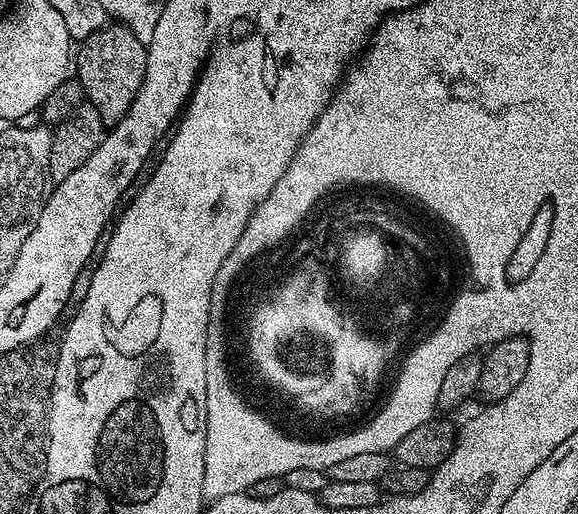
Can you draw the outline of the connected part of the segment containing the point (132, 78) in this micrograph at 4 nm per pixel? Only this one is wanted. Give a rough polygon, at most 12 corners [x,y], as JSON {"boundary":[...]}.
{"boundary":[[123,23],[75,51],[75,77],[106,124],[131,109],[146,44]]}

